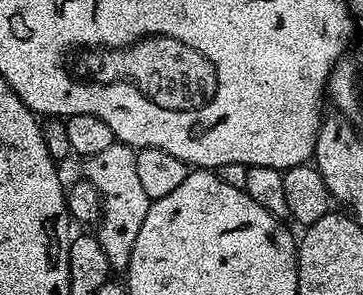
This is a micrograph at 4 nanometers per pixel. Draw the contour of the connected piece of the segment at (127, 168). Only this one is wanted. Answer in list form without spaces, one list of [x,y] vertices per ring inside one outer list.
[[[116,142],[108,146],[103,153],[87,157],[83,164],[85,181],[93,185],[102,201],[96,226],[98,241],[108,255],[111,271],[123,273],[130,261],[133,243],[136,242],[152,203],[141,186],[140,178],[137,177],[135,149]]]

